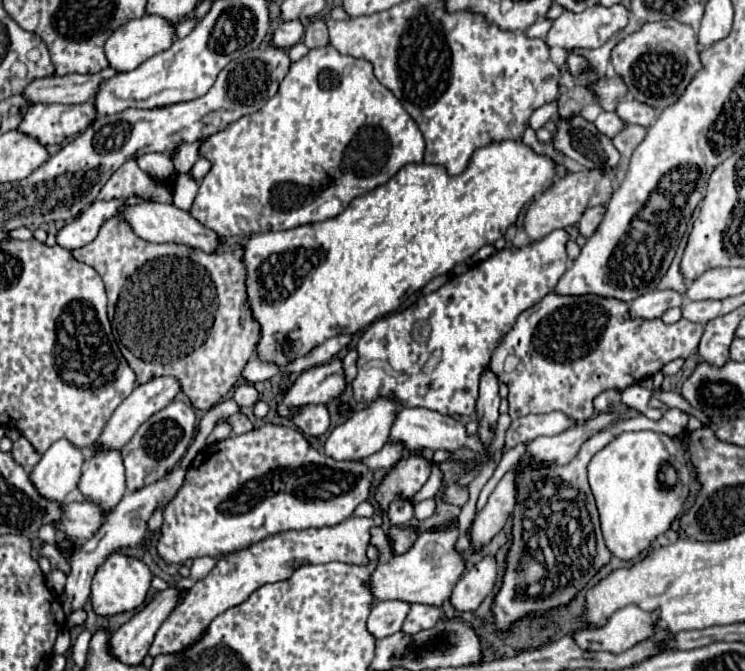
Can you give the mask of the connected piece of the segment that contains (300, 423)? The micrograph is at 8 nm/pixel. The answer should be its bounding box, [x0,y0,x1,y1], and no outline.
[291,405,329,437]

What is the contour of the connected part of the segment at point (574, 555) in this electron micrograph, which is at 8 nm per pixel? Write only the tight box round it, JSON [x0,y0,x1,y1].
[493,409,689,629]

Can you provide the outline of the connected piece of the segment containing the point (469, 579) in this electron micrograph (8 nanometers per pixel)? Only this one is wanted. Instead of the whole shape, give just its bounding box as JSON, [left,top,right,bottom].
[451,555,497,611]

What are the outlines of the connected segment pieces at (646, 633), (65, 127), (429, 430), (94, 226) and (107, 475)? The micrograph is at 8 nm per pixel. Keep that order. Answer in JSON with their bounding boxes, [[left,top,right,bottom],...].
[[575,605,657,653],[19,103,97,145],[391,407,485,453],[57,197,145,251],[81,443,125,509]]

